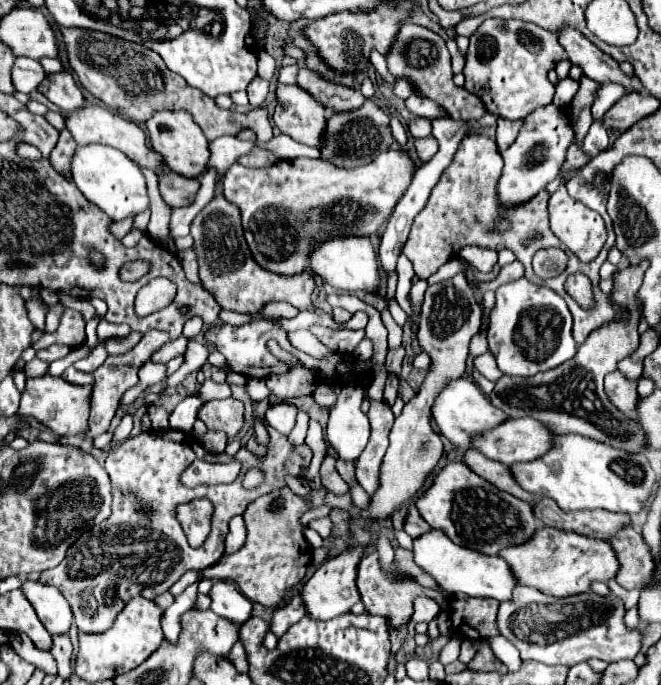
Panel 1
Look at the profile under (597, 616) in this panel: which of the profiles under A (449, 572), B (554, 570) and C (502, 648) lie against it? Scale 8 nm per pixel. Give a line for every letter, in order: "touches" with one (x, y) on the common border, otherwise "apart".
A: touches (511, 596)
B: touches (552, 595)
C: touches (513, 645)

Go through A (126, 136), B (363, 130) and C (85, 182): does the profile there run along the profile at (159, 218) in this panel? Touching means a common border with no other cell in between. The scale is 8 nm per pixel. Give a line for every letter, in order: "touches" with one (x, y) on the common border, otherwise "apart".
A: touches (150, 169)
B: apart
C: touches (146, 186)

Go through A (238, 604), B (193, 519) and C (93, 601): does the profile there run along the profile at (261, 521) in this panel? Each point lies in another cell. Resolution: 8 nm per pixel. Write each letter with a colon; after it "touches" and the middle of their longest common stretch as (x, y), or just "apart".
A: touches (236, 586)
B: apart
C: touches (263, 494)

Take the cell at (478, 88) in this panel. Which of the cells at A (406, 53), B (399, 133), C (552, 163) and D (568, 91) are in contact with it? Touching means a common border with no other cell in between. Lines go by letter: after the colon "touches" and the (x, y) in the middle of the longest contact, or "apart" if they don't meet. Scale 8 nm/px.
A: touches (477, 97)
B: apart
C: touches (538, 108)
D: touches (553, 94)

